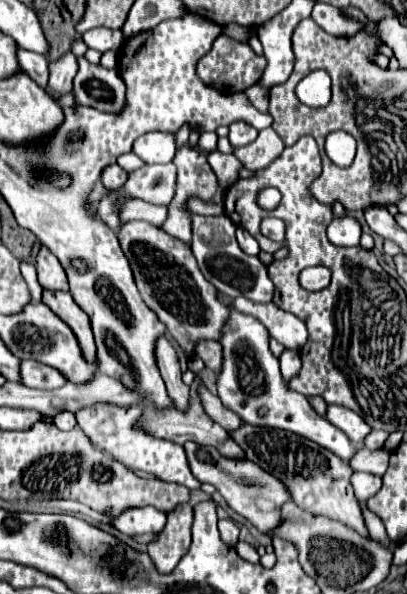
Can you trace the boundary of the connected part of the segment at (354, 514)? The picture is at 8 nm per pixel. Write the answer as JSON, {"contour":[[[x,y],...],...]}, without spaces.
{"contour":[[[242,422],[242,428],[238,428],[236,432],[228,432],[228,434],[244,450],[248,460],[256,462],[260,468],[274,474],[288,486],[292,500],[300,508],[304,508],[306,512],[316,514],[316,516],[322,514],[332,520],[338,520],[338,522],[354,528],[362,536],[368,536],[368,530],[362,520],[360,504],[358,504],[352,484],[350,484],[350,476],[354,470],[344,460],[340,460],[326,448],[312,444],[310,440],[296,436],[292,432],[282,432],[280,428],[254,428],[254,426]]]}

